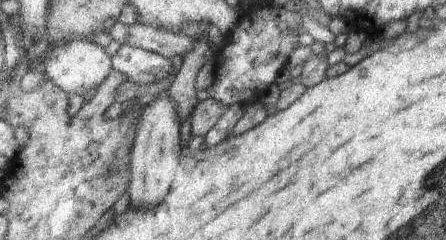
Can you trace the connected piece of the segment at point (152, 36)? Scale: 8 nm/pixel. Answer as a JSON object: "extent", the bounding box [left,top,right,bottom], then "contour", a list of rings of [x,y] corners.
{"extent":[120,21,196,59],"contour":[[[139,21],[131,24],[128,36],[120,41],[171,59],[175,55],[183,57],[194,48],[196,37],[170,33],[155,26],[143,24]]]}

